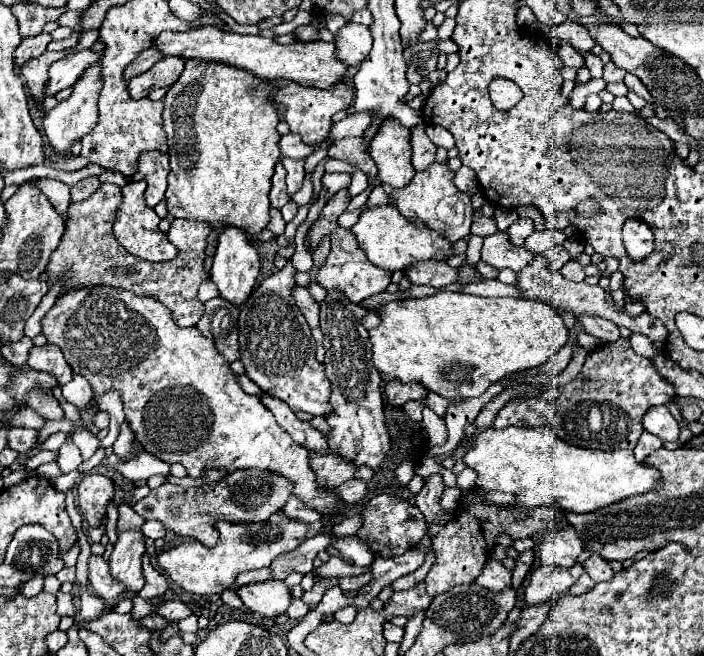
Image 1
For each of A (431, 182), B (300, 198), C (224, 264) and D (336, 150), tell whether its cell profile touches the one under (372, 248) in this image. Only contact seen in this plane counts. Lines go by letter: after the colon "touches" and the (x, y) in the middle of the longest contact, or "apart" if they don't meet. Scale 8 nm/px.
A: touches (422, 223)
B: apart
C: apart
D: apart

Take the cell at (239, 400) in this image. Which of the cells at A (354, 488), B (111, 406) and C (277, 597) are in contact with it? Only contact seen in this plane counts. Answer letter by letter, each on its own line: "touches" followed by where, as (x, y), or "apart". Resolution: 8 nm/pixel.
A: touches (341, 498)
B: touches (120, 399)
C: apart

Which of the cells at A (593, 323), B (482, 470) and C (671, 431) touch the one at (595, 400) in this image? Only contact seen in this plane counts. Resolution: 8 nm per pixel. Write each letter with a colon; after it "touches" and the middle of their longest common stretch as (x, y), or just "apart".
A: touches (612, 341)
B: touches (562, 439)
C: touches (647, 411)

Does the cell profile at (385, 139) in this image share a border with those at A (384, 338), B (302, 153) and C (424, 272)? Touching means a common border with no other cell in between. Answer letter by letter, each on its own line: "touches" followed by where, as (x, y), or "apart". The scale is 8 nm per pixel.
A: apart
B: apart
C: apart

